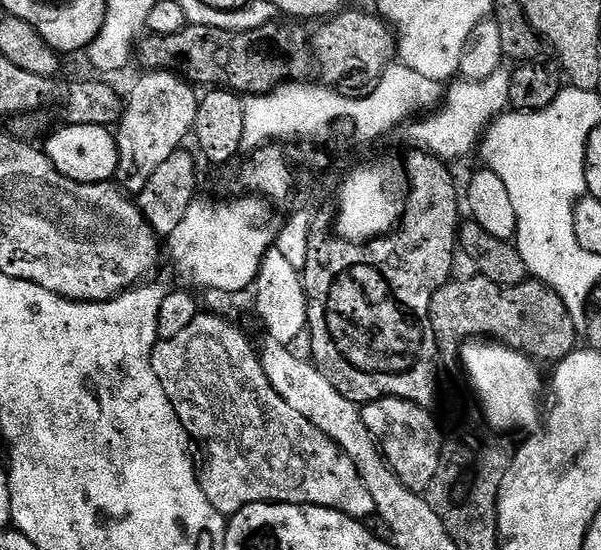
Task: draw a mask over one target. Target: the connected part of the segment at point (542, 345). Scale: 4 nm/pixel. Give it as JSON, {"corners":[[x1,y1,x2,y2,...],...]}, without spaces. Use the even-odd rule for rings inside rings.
{"corners":[[482,276,473,280,452,280,444,284,431,301,433,336,444,367,458,367,461,347,468,340,494,340,520,350,540,363,558,363,576,349,577,327,565,300,543,282,528,280,516,286,502,286]]}

